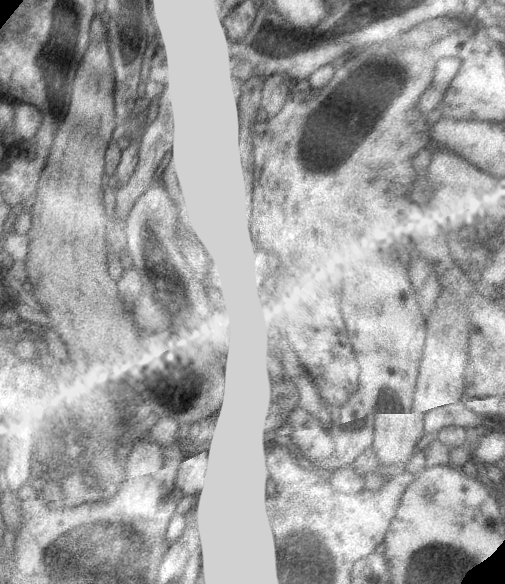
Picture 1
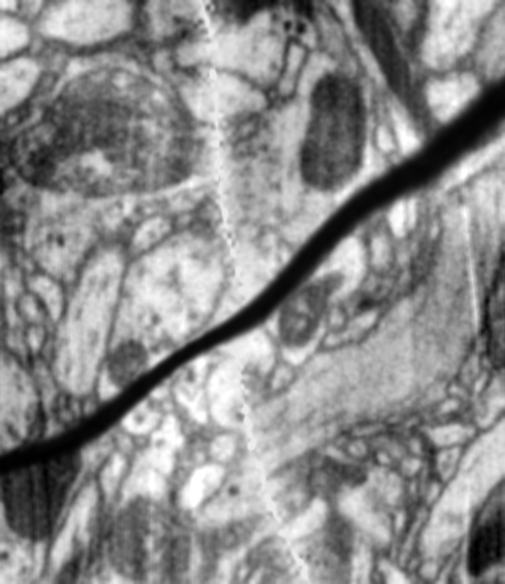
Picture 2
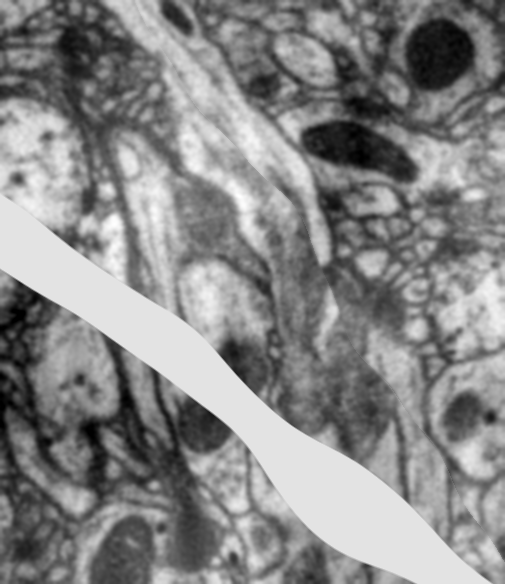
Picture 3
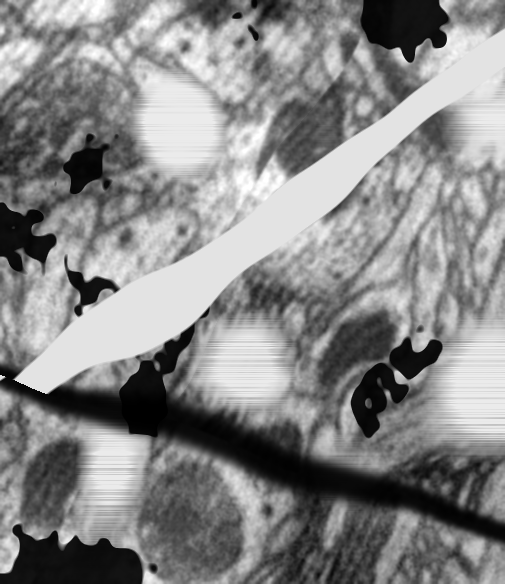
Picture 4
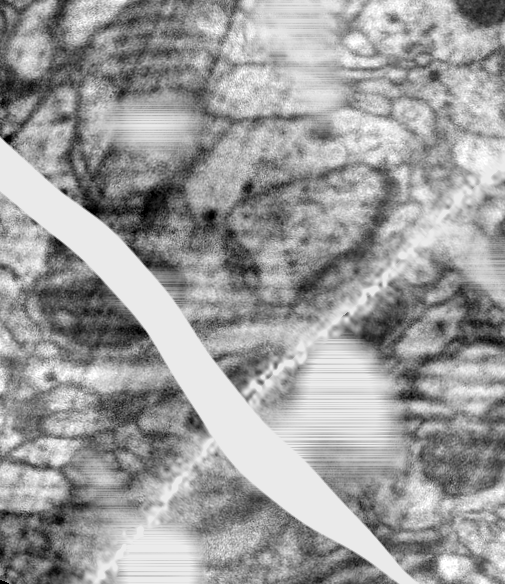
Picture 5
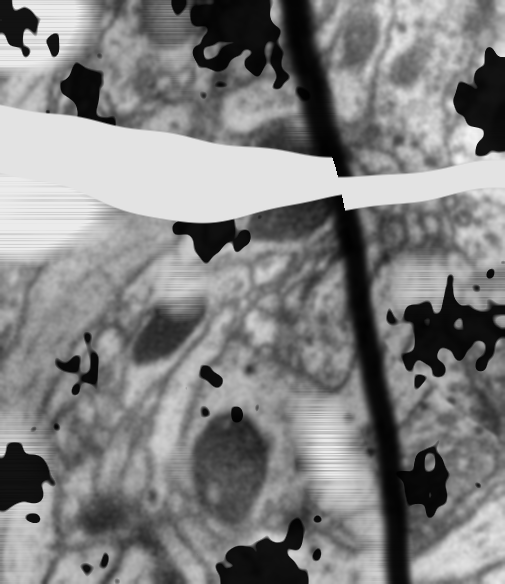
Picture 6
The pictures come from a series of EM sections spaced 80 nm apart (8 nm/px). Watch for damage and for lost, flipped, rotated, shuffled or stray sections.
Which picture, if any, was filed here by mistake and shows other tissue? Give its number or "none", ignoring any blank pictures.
3

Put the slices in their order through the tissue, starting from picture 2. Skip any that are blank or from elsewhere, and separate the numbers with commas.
2, 1, 4, 6, 5

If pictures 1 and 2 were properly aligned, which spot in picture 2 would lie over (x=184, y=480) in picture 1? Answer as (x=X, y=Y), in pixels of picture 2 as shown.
(x=140, y=429)

